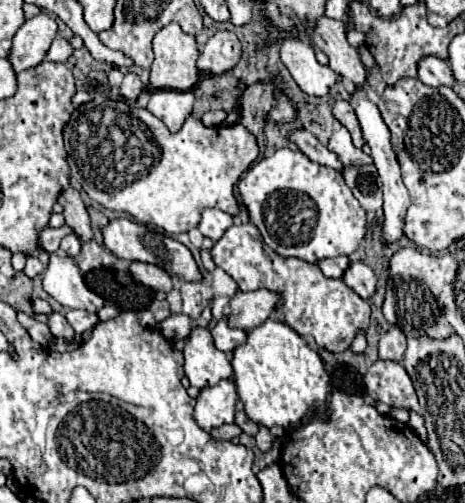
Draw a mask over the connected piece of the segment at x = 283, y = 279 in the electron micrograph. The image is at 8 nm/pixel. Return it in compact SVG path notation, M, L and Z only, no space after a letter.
M233 224L225 230L223 238L211 248L213 262L225 270L239 286L239 290L273 290L279 294L277 312L283 314L283 322L289 324L297 334L311 336L319 348L339 354L345 352L355 340L357 332L369 328L371 308L359 298L343 280L325 278L315 264L299 258L281 258L273 248L265 246L261 232L253 224Z

